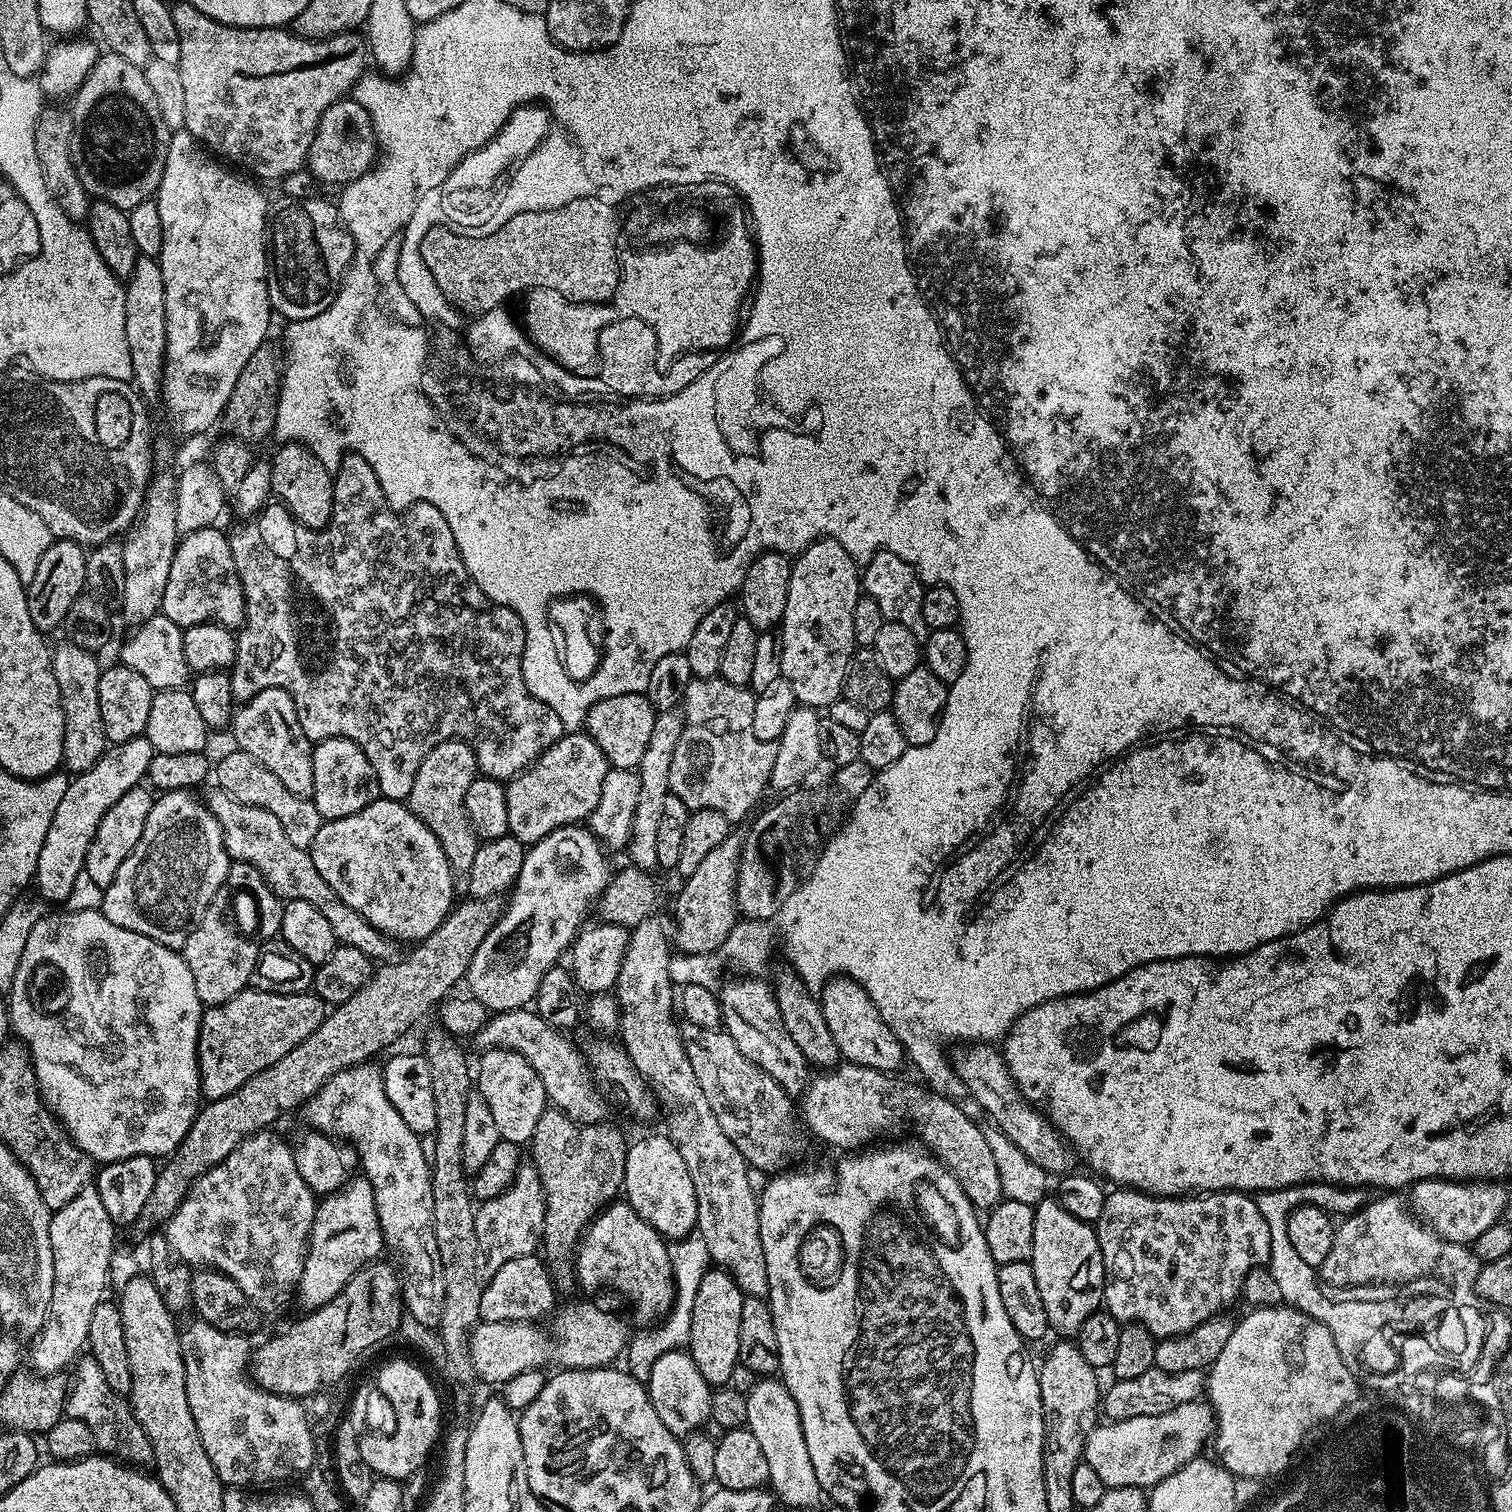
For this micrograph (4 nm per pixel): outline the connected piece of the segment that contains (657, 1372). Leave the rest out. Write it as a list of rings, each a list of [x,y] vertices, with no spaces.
[[[664,1351],[648,1371],[646,1377],[648,1397],[652,1400],[653,1406],[658,1410],[658,1418],[678,1438],[684,1438],[689,1433],[695,1433],[703,1429],[712,1419],[712,1397],[713,1389],[702,1378],[698,1366],[691,1354],[687,1351],[672,1352]]]

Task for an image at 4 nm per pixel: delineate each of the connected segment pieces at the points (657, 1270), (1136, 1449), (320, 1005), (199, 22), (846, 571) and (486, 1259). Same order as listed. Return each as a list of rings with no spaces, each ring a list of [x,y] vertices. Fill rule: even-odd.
[[[627,1202],[609,1204],[588,1225],[574,1256],[575,1268],[584,1284],[597,1280],[600,1284],[613,1284],[618,1291],[625,1292],[636,1303],[636,1312],[644,1320],[656,1320],[673,1311],[676,1282],[669,1245],[655,1226],[643,1220]]]
[[[1197,1398],[1185,1404],[1174,1406],[1176,1416],[1168,1416],[1168,1424],[1176,1420],[1176,1440],[1172,1440],[1172,1452],[1160,1460],[1160,1452],[1144,1452],[1144,1448],[1152,1448],[1152,1432],[1148,1432],[1148,1424],[1152,1420],[1135,1420],[1132,1424],[1124,1424],[1124,1428],[1111,1428],[1108,1423],[1108,1440],[1100,1444],[1100,1432],[1096,1430],[1096,1440],[1092,1440],[1092,1448],[1086,1444],[1082,1456],[1093,1468],[1108,1488],[1127,1488],[1129,1486],[1153,1486],[1177,1468],[1183,1467],[1192,1459],[1201,1455],[1204,1443],[1209,1443],[1214,1432],[1214,1409],[1211,1404]],[[1120,1448],[1128,1448],[1128,1452],[1120,1452]]]
[[[249,986],[244,991],[234,994],[223,1004],[209,1007],[204,1019],[200,1021],[200,1086],[205,1101],[222,1098],[242,1087],[252,1075],[266,1070],[272,1063],[278,1062],[283,1055],[294,1050],[299,1043],[318,1030],[326,1015],[325,1003],[313,998],[304,990],[272,990],[263,992],[260,988]]]
[[[184,2],[184,4],[173,3],[171,9],[174,14],[174,22],[178,26],[180,45],[182,46],[178,67],[182,74],[182,86],[186,89],[184,128],[187,132],[207,145],[209,149],[217,150],[216,148],[221,148],[229,156],[229,158],[227,157],[229,161],[241,160],[242,163],[256,168],[257,174],[255,173],[255,175],[257,177],[269,176],[270,179],[276,180],[279,176],[288,176],[291,172],[298,171],[299,168],[303,169],[308,158],[310,129],[320,123],[322,114],[335,100],[345,99],[355,89],[357,80],[365,75],[364,59],[369,59],[370,56],[365,37],[359,31],[353,30],[343,32],[337,36],[328,36],[324,40],[306,40],[303,36],[297,36],[295,31],[285,30],[284,28],[235,28],[210,18],[198,6],[194,6],[190,2]]]
[[[821,538],[815,540],[814,543],[795,557],[792,565],[792,577],[790,578],[790,590],[786,594],[786,610],[784,611],[782,627],[779,629],[778,635],[780,638],[780,645],[782,646],[782,676],[783,679],[788,680],[794,686],[794,694],[801,705],[817,710],[824,710],[824,707],[826,707],[827,704],[833,703],[832,705],[835,705],[837,701],[841,699],[839,696],[842,696],[842,693],[844,692],[844,682],[848,678],[848,667],[852,665],[852,653],[855,652],[858,647],[856,635],[854,634],[854,606],[860,600],[861,595],[861,569],[858,567],[857,561],[853,560],[849,552],[841,546],[839,540],[833,538]]]
[[[525,1162],[517,1167],[516,1178],[508,1188],[475,1209],[478,1277],[482,1283],[491,1281],[506,1262],[514,1257],[531,1255],[539,1247],[544,1235],[545,1196],[540,1172],[535,1165]]]

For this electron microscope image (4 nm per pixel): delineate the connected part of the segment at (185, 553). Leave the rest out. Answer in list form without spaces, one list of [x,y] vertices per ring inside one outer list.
[[[201,526],[185,535],[171,562],[170,578],[163,592],[161,613],[181,627],[218,619],[223,627],[237,629],[246,622],[246,602],[237,560],[232,554],[229,535],[218,526]]]

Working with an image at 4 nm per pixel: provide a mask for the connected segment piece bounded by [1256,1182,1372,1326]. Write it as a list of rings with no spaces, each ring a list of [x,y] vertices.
[[[1303,1182],[1292,1185],[1288,1188],[1275,1189],[1270,1192],[1263,1192],[1257,1195],[1256,1201],[1259,1210],[1267,1222],[1268,1231],[1271,1234],[1271,1250],[1268,1266],[1274,1280],[1281,1290],[1282,1300],[1291,1307],[1297,1307],[1301,1312],[1312,1315],[1314,1319],[1324,1325],[1328,1325],[1328,1304],[1321,1300],[1318,1285],[1318,1276],[1315,1267],[1302,1261],[1296,1256],[1294,1246],[1289,1241],[1288,1216],[1302,1204],[1314,1204],[1323,1208],[1332,1216],[1347,1216],[1362,1209],[1372,1198],[1371,1189],[1367,1185],[1335,1185],[1323,1182]]]

